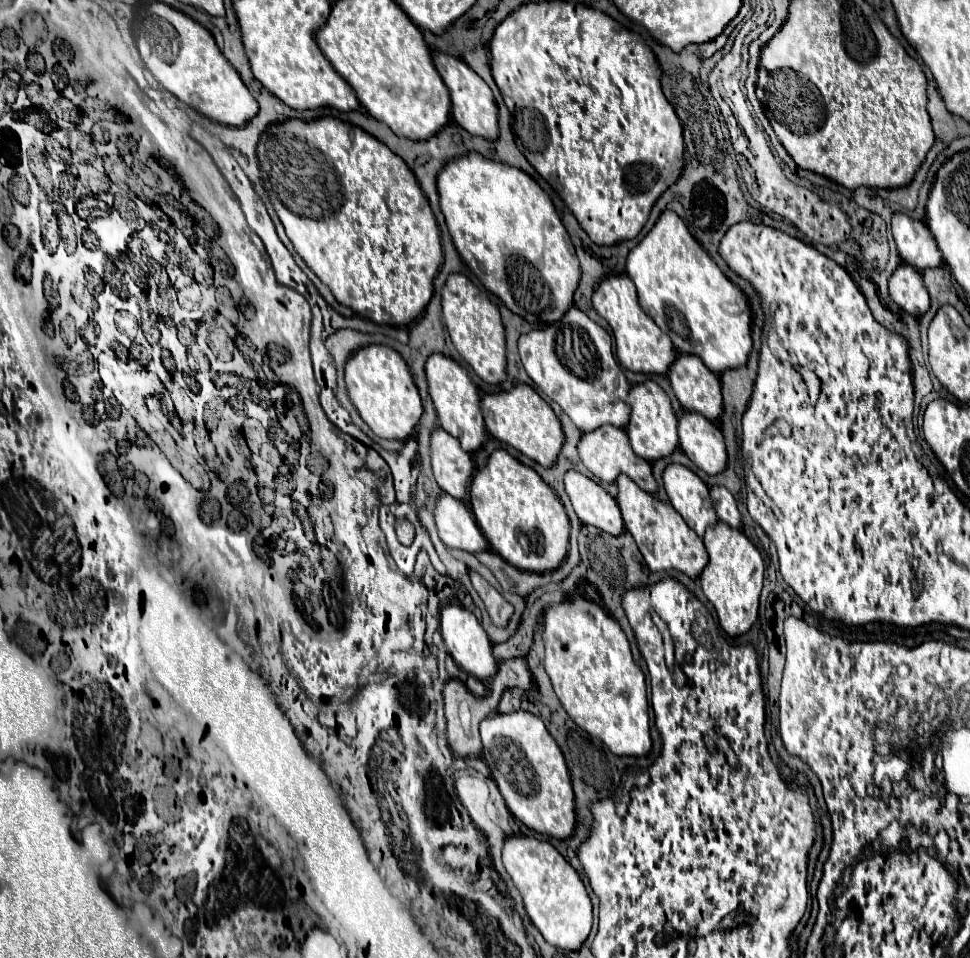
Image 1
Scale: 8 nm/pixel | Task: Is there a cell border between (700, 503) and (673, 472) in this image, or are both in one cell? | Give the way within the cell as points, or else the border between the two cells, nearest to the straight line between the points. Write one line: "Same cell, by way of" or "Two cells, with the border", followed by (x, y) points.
Same cell, by way of (689, 500), (676, 483)

